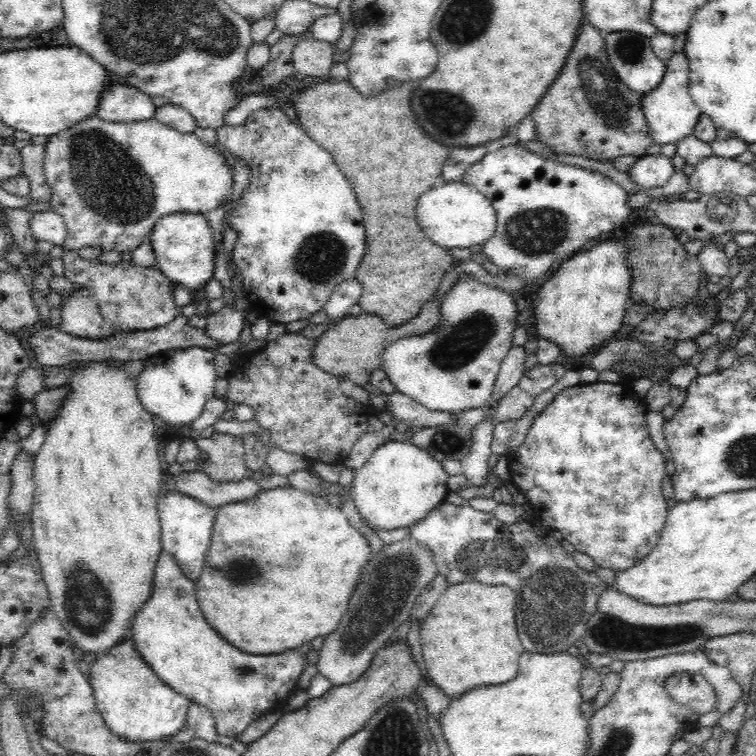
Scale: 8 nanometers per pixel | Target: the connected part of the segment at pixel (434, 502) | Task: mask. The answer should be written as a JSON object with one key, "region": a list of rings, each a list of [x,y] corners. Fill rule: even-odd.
{"region":[[[388,440],[378,446],[372,456],[354,470],[350,496],[362,520],[375,530],[396,530],[424,520],[432,509],[445,502],[449,494],[448,473],[441,462],[408,442]]]}

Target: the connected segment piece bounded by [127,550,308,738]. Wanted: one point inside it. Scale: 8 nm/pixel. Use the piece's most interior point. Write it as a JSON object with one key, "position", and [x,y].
{"position":[170,633]}

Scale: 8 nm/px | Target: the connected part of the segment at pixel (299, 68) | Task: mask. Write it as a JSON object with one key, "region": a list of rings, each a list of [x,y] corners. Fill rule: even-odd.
{"region":[[[308,33],[307,36],[302,39],[293,49],[292,52],[292,64],[295,68],[295,73],[300,73],[302,76],[327,76],[330,72],[330,68],[335,64],[332,57],[334,57],[333,45],[324,41],[319,41]]]}

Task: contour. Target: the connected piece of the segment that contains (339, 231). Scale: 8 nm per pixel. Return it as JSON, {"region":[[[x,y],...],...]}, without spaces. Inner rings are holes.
{"region":[[[278,107],[260,108],[251,112],[244,124],[232,126],[224,124],[222,128],[218,128],[216,133],[216,143],[219,149],[228,150],[233,156],[238,157],[242,162],[246,163],[250,170],[250,180],[248,186],[244,188],[237,206],[230,214],[228,214],[228,230],[233,228],[237,232],[237,241],[234,247],[232,260],[238,267],[240,275],[242,275],[242,284],[246,291],[247,298],[253,310],[264,319],[270,321],[270,324],[280,323],[287,325],[288,323],[303,319],[310,319],[315,312],[322,309],[324,304],[328,302],[329,297],[333,294],[338,284],[352,279],[356,270],[360,267],[360,262],[365,254],[366,236],[364,236],[364,226],[362,226],[362,210],[358,206],[356,194],[352,192],[350,184],[346,182],[346,178],[342,176],[342,172],[338,170],[337,164],[333,161],[331,153],[325,151],[319,144],[306,134],[306,131],[300,124],[296,124]]]}

